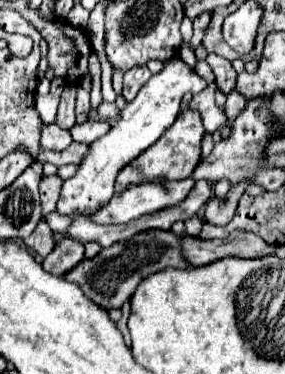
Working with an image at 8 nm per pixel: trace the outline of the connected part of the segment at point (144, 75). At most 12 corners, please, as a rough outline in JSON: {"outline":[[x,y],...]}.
{"outline":[[146,65],[124,75],[122,95],[132,101],[140,87],[152,77]]}

